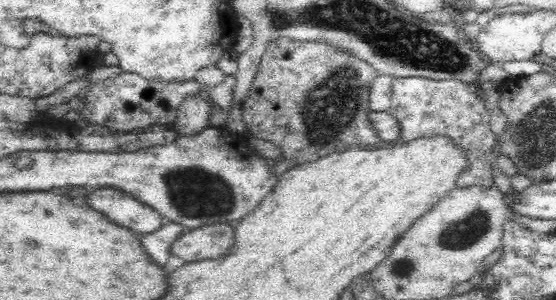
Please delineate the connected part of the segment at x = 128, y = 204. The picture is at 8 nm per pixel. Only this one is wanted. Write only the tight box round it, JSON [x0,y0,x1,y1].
[88,188,162,235]

